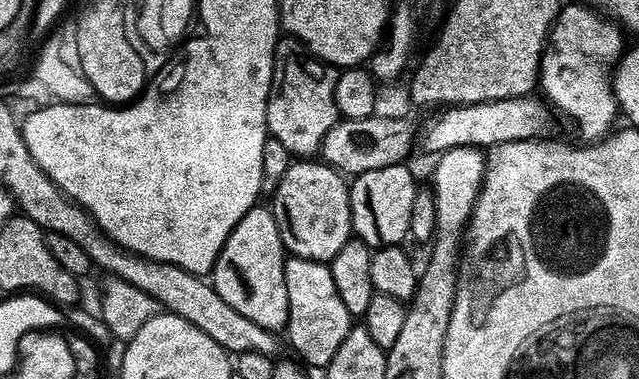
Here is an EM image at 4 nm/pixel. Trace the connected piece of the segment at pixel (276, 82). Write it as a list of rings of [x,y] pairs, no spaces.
[[[280,38],[275,44],[275,69],[271,73],[271,92],[267,98],[267,129],[270,138],[281,141],[295,157],[320,154],[325,133],[341,116],[335,104],[336,68],[324,63],[300,39]]]

